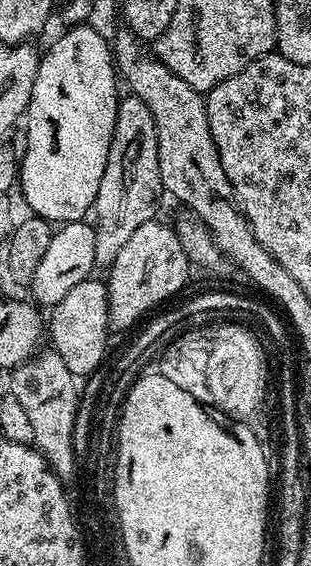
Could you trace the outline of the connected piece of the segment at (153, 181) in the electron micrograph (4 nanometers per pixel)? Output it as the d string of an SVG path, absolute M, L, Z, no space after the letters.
M133 96L123 97L118 103L114 135L108 148L108 164L104 164L104 176L100 176L100 192L96 192L92 211L95 267L111 266L120 248L128 244L132 232L136 232L140 224L155 221L158 197L163 197L163 194L160 156L156 144L156 120L152 120L152 112L148 112L148 104L144 104L144 100Z

